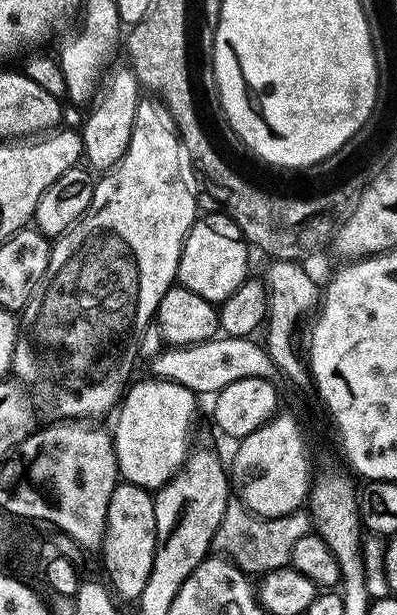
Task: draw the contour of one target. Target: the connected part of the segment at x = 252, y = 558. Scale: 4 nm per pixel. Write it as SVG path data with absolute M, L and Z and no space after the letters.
M233 503L230 504L227 515L219 527L217 538L213 540L213 548L218 554L234 561L245 573L264 575L271 571L290 568L293 564L295 543L310 536L314 529L313 518L305 511L269 521L266 517L256 517L245 505Z

